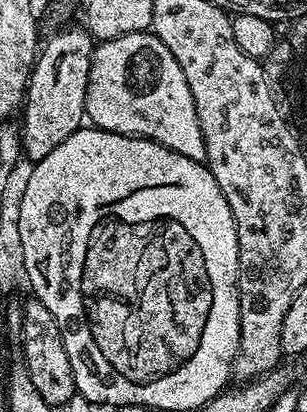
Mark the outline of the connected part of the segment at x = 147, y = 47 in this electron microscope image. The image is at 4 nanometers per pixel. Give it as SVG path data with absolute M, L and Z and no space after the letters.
M151 30L126 33L93 46L84 114L91 126L101 127L103 131L153 139L166 149L174 149L174 153L182 153L183 158L190 157L201 164L206 160L206 141L202 141L202 125L198 125L198 111L194 109L190 85L186 85L186 73L182 73L182 65L174 61L174 53L170 53Z

